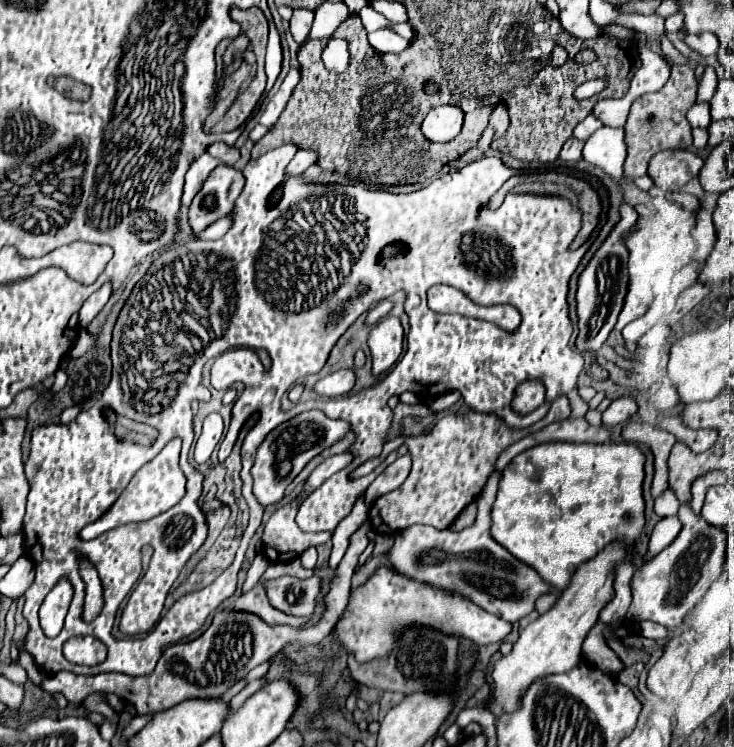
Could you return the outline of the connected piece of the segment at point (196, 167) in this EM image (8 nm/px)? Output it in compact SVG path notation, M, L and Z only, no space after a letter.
M205 152L205 154L201 154L201 156L191 164L191 168L187 170L187 174L185 174L185 192L183 192L183 198L181 198L181 214L179 214L181 220L183 220L183 216L187 214L187 208L189 208L191 200L193 200L195 194L201 190L203 182L207 180L207 176L211 174L211 170L213 170L217 164L219 164L219 160L213 158L213 156L209 156L209 154Z

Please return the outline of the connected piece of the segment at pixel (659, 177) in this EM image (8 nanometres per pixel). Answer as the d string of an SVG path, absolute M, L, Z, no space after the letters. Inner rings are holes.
M663 150L649 162L649 176L665 192L679 192L699 174L703 160L691 150Z

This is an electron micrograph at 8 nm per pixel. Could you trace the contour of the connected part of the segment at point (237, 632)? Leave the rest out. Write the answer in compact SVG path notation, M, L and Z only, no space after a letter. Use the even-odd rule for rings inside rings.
M363 524L353 536L351 544L347 548L347 554L343 556L339 568L335 570L335 580L331 584L331 592L325 596L327 610L319 624L309 626L309 628L291 628L291 626L269 626L261 618L253 614L243 614L243 612L217 612L211 626L191 642L179 642L169 646L161 660L157 662L157 668L149 676L127 676L127 674L117 674L117 672L107 672L107 674L95 674L95 676L77 676L73 672L59 672L55 676L47 676L41 684L41 690L47 694L63 694L71 704L81 704L89 694L93 692L113 692L125 702L129 702L137 714L135 716L145 716L145 714L157 714L163 710L169 710L171 706L189 700L189 698L217 698L225 694L235 682L245 678L249 670L259 666L265 660L271 660L283 646L289 642L303 642L303 644L317 644L321 642L337 624L339 616L343 614L347 602L349 602L349 592L351 592L351 576L353 568L367 548L367 530L369 526Z

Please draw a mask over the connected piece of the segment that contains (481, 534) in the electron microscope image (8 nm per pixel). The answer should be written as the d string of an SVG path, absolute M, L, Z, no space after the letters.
M493 472L479 494L481 510L477 514L477 522L463 532L437 530L433 526L411 526L403 532L395 534L395 544L389 552L391 564L401 572L419 582L437 586L441 590L451 590L455 594L465 596L479 608L507 620L517 622L535 608L535 600L553 588L539 578L539 574L511 556L503 546L491 540L491 506L495 502L499 484L499 472Z

